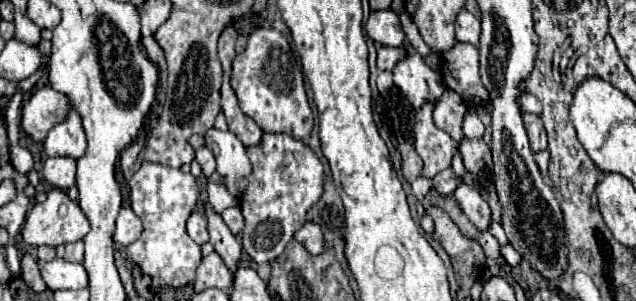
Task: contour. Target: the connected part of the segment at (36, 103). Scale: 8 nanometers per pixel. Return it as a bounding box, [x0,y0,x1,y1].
[22,85,68,141]

